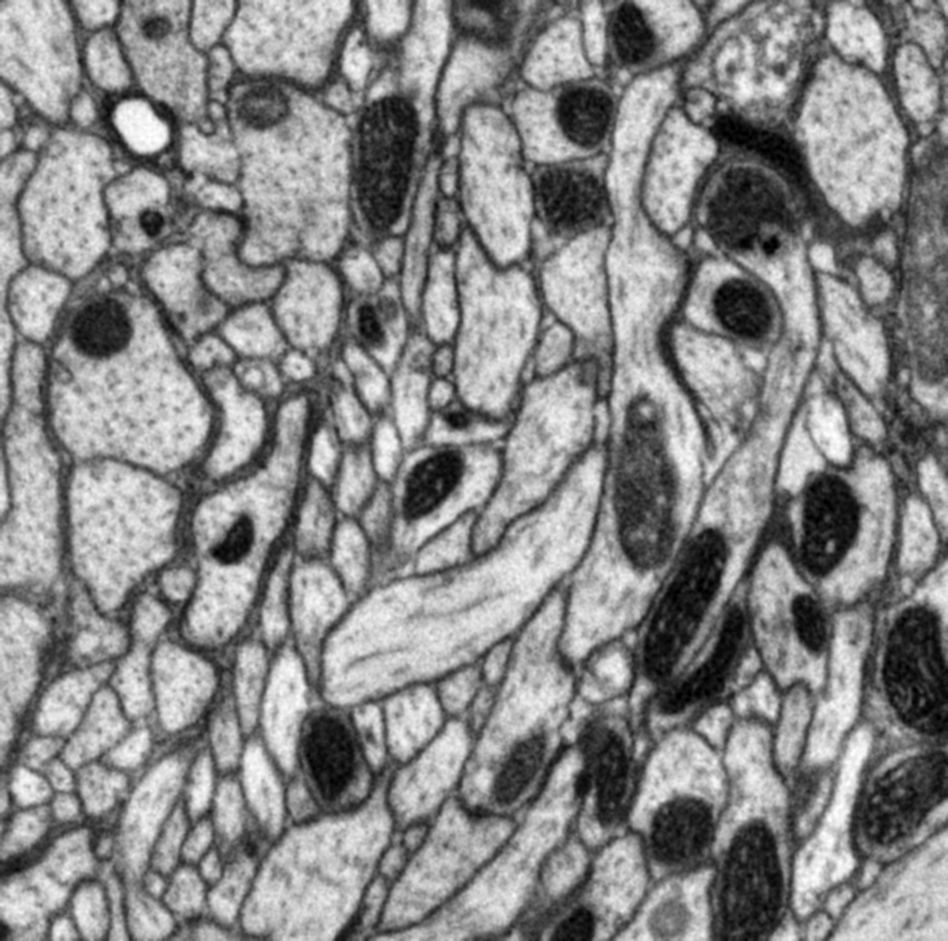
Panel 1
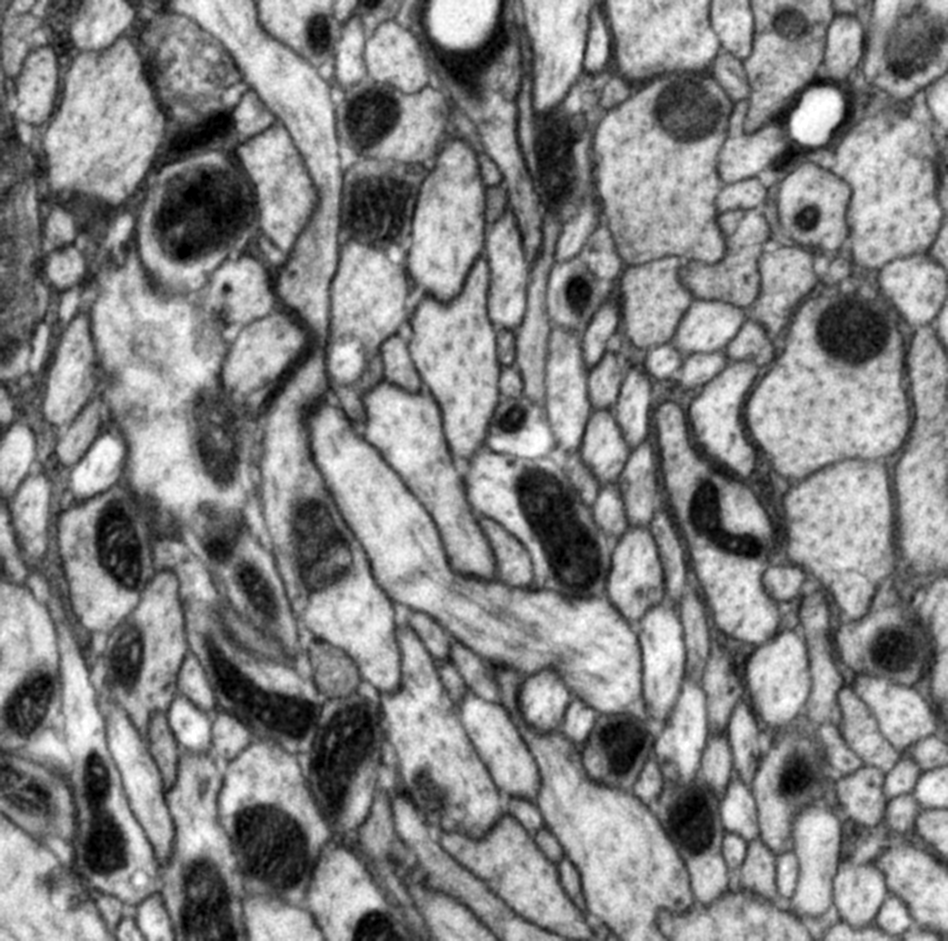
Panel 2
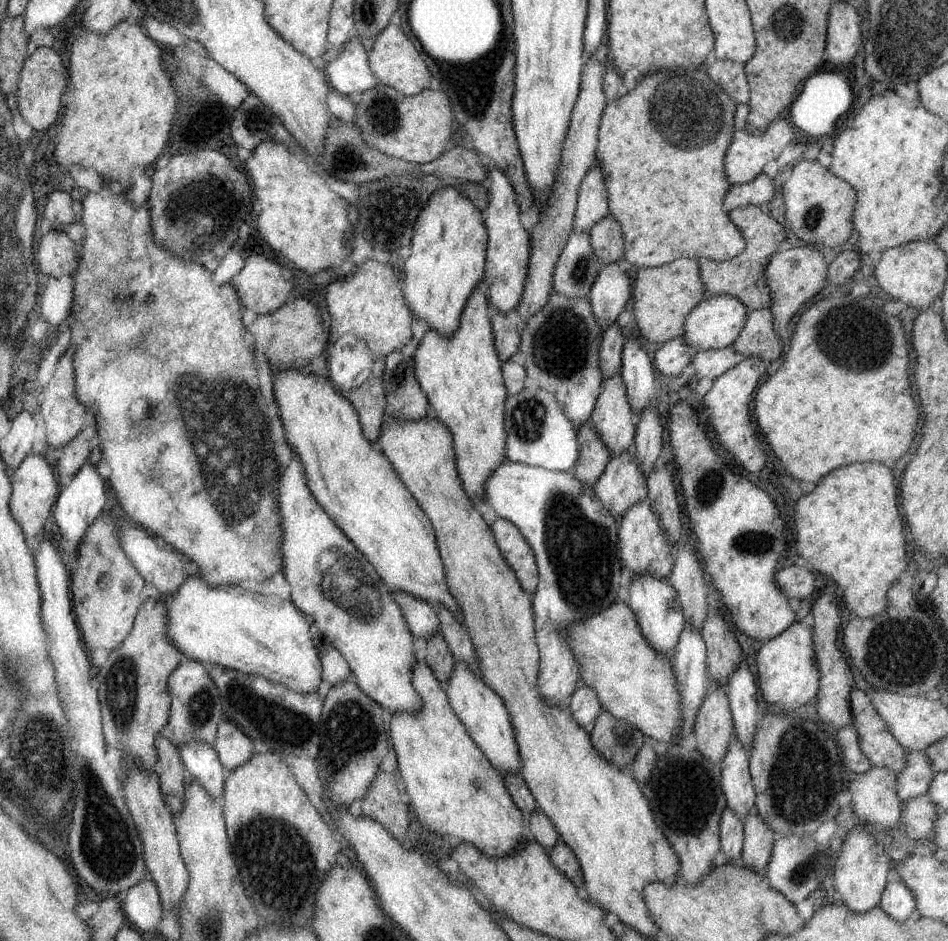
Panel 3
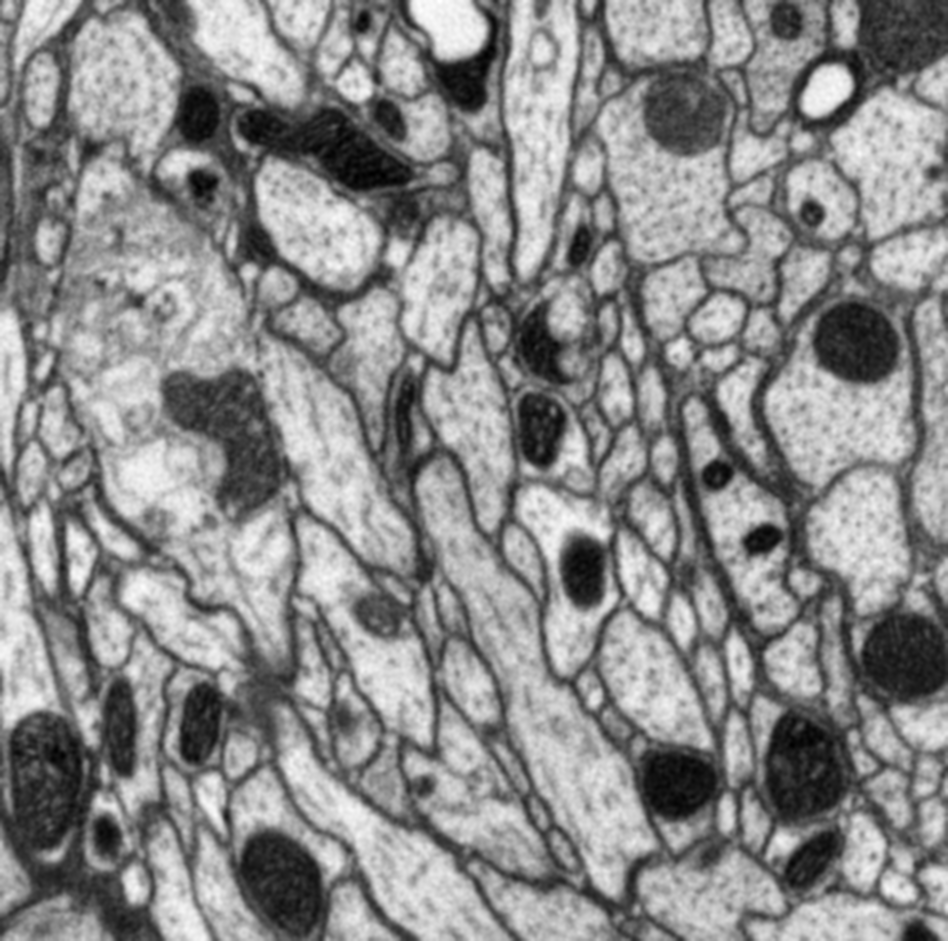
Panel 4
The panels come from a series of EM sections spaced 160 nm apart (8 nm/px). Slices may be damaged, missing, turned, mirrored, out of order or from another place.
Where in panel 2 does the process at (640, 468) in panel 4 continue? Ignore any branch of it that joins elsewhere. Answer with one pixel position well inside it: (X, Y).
(610, 514)

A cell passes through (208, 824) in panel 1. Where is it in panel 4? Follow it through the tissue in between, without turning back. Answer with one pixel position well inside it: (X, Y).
(738, 748)

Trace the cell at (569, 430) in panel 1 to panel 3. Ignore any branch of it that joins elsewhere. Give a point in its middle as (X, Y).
(600, 812)

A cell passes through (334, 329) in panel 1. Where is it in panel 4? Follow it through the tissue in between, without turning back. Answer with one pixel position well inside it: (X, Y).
(669, 294)

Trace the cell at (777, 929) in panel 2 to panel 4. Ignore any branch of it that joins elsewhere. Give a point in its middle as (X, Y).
(702, 898)

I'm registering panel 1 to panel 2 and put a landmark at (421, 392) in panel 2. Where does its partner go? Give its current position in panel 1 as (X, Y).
(526, 392)

